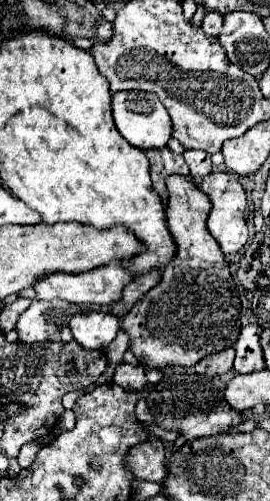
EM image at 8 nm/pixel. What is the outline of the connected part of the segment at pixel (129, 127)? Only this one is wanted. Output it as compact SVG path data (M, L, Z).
M118 91L112 93L112 113L114 123L120 135L138 149L152 149L164 147L172 135L172 123L166 107L160 103L156 93L146 91Z

